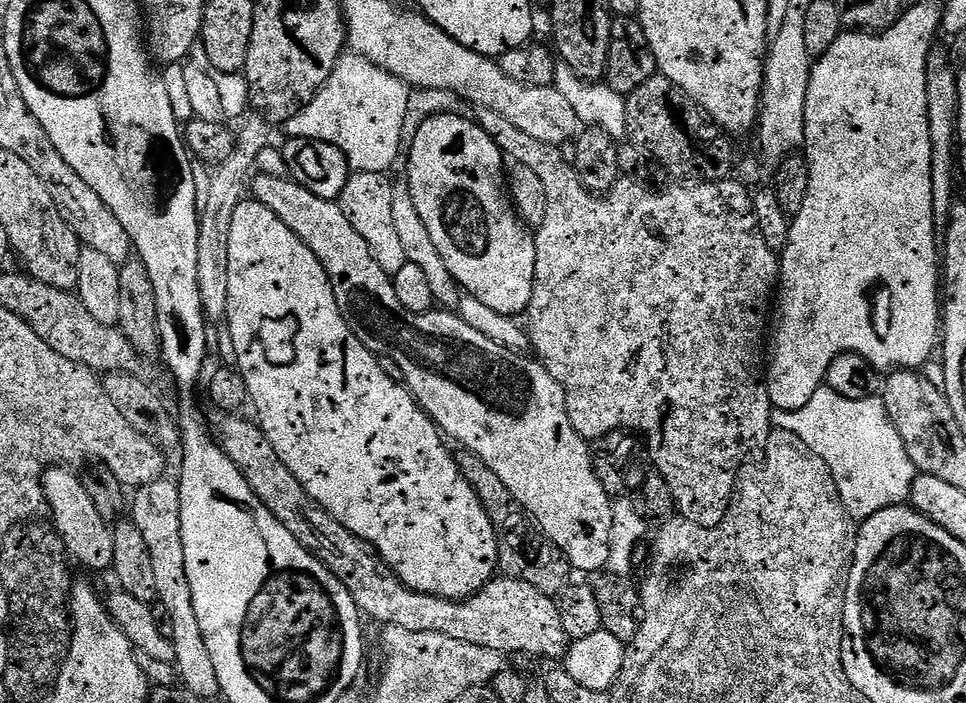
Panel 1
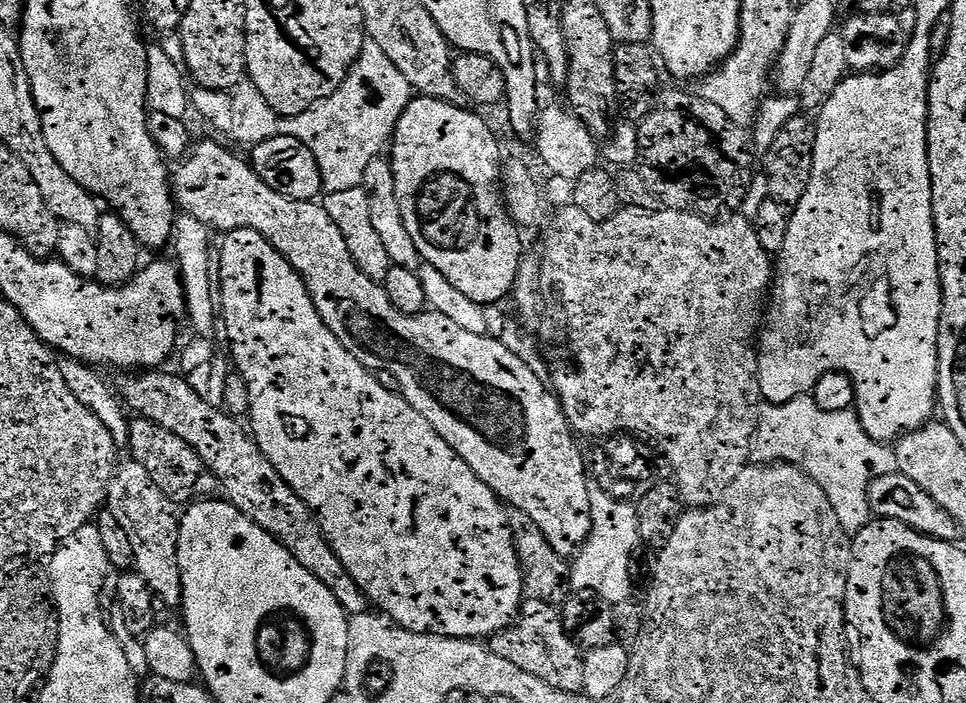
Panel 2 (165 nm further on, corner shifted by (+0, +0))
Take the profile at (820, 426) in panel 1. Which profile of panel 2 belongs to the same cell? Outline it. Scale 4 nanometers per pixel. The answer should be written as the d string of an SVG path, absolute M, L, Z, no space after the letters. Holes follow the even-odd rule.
M805 394L765 407L764 428L768 428L768 432L760 432L760 444L756 444L756 456L763 457L764 464L783 462L802 469L811 480L818 482L818 486L822 486L828 495L832 512L837 515L838 521L844 522L847 530L859 530L869 523L868 484L874 476L897 471L896 454L887 443L866 434L855 411L827 412L814 403L811 395Z

